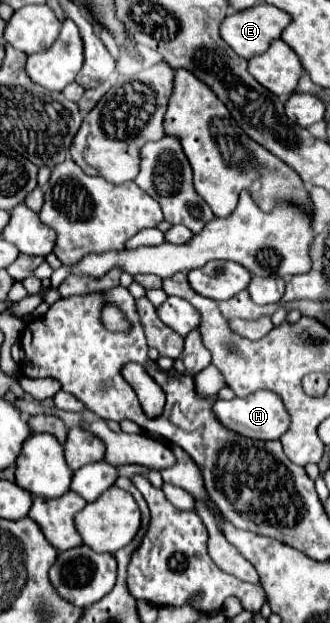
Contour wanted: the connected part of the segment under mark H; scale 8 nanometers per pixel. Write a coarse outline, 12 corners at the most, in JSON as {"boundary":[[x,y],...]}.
{"boundary":[[256,391],[214,411],[250,439],[280,439],[290,415],[274,391]]}

